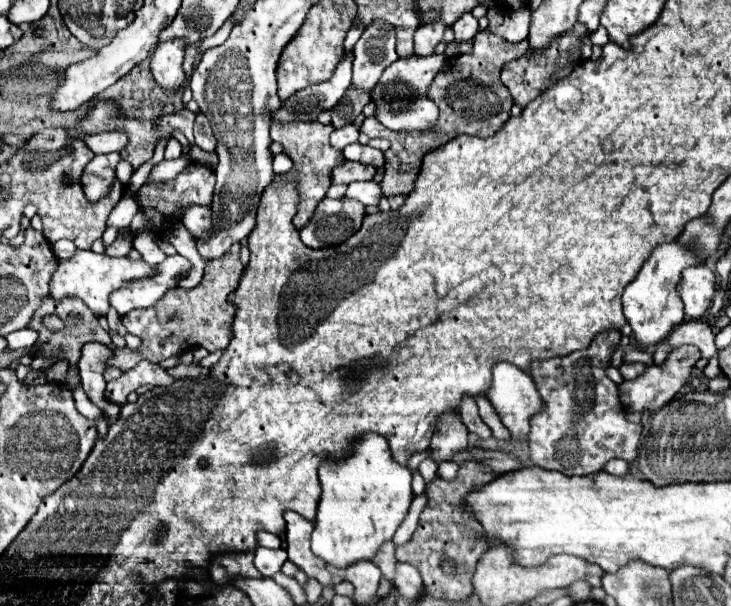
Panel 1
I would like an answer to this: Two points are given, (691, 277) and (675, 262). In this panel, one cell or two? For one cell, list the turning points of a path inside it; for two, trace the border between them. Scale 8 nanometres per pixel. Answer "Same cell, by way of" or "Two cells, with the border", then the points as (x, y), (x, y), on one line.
Two cells, with the border (686, 318), (684, 312), (684, 303), (679, 293), (679, 285), (682, 281), (682, 272), (689, 267), (704, 265)

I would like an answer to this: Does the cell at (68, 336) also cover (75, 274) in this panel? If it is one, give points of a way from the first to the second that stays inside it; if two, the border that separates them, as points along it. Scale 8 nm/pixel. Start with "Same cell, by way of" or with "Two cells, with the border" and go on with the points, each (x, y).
Two cells, with the border (50, 294), (53, 296), (53, 299), (61, 301), (67, 299), (67, 297), (77, 297), (84, 304), (87, 304), (88, 308), (99, 317)

